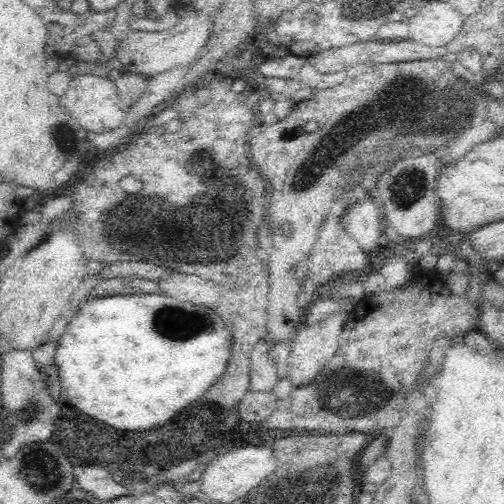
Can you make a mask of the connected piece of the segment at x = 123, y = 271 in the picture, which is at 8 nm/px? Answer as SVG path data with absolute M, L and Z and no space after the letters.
M121 260L103 264L97 277L100 280L106 280L118 276L128 276L157 281L159 278L166 276L168 272L170 272L170 270L166 270L166 268L162 268L162 266L156 266L156 264Z

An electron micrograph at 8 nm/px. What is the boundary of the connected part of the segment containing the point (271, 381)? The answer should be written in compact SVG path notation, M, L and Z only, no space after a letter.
M264 339L251 352L249 390L268 392L279 382L274 360L270 357L268 344Z

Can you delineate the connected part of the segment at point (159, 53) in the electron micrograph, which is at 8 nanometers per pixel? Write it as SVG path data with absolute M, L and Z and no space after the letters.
M206 9L188 13L184 19L165 31L137 31L131 30L118 42L110 56L116 56L122 64L122 71L127 73L139 73L144 76L154 76L167 72L174 67L190 64L200 48L206 44L206 40L212 34L215 17L209 16Z

